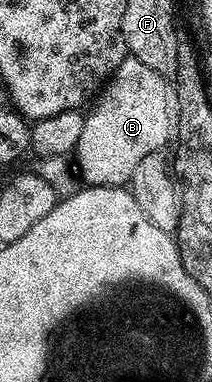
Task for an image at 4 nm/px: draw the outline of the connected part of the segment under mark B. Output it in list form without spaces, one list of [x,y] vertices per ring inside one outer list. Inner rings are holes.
[[[126,55],[123,63],[105,82],[99,96],[92,102],[91,108],[85,113],[83,131],[79,134],[79,143],[75,150],[75,169],[80,180],[86,186],[111,185],[114,187],[128,186],[129,180],[135,175],[135,167],[147,159],[147,155],[164,150],[165,140],[170,140],[175,129],[175,109],[171,104],[171,85],[159,71],[151,71],[139,59]]]

